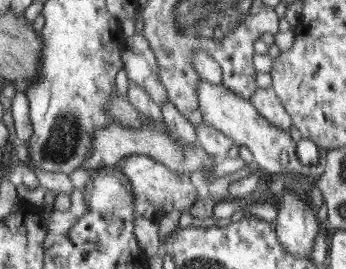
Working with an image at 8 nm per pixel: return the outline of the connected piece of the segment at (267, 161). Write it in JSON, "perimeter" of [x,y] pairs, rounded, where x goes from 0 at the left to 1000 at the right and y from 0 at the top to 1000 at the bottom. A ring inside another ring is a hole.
{"perimeter":[[[595,297],[575,309],[569,338],[578,413],[601,461],[636,483],[650,506],[673,524],[688,546],[711,546],[734,576],[734,610],[751,617],[780,647],[821,647],[850,639],[887,651],[890,662],[919,662],[939,636],[939,595],[945,561],[922,550],[925,602],[916,613],[884,621],[858,580],[858,502],[850,487],[824,491],[789,468],[775,446],[766,446],[740,401],[705,368],[679,357],[665,335],[656,335],[642,312],[624,316]]]}

